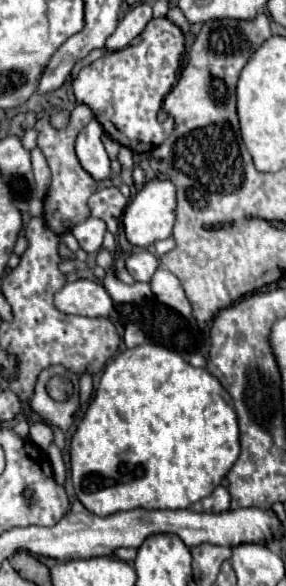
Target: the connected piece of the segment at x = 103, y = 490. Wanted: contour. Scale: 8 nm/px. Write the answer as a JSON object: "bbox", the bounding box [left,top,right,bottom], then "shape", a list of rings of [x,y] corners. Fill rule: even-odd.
{"bbox":[71,344,239,516],"shape":[[[141,344],[131,350],[123,350],[117,358],[113,358],[101,376],[99,388],[95,392],[93,402],[89,404],[73,440],[71,440],[71,478],[73,486],[77,492],[77,498],[83,502],[83,506],[97,514],[97,516],[111,516],[115,512],[123,510],[135,510],[135,508],[145,508],[145,510],[183,510],[191,508],[195,502],[201,498],[209,496],[221,480],[227,476],[227,472],[233,468],[235,460],[239,458],[239,426],[237,426],[237,414],[233,400],[229,392],[221,386],[221,382],[209,374],[205,368],[195,368],[187,360],[183,360],[181,354],[159,346],[159,344]]]}

